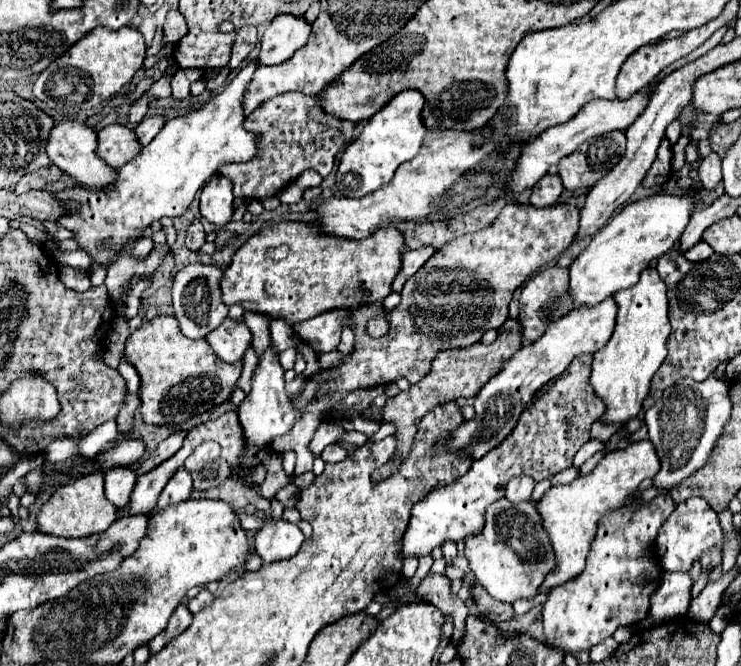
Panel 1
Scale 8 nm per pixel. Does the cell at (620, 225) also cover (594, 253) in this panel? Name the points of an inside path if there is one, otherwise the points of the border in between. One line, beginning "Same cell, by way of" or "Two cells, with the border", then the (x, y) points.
Same cell, by way of (593, 250)

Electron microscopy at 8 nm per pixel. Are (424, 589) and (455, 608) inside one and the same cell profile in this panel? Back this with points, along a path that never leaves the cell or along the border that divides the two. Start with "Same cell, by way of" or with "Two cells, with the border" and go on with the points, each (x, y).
Same cell, by way of (444, 593)

